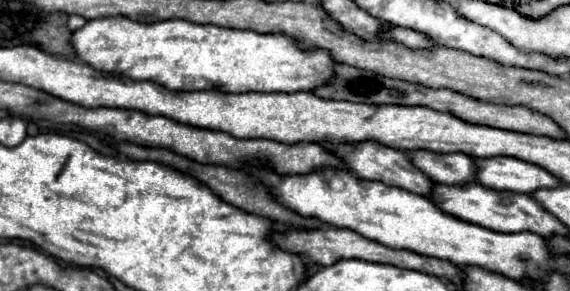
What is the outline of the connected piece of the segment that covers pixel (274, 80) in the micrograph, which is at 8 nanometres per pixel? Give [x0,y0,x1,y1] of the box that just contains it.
[72,16,334,92]

